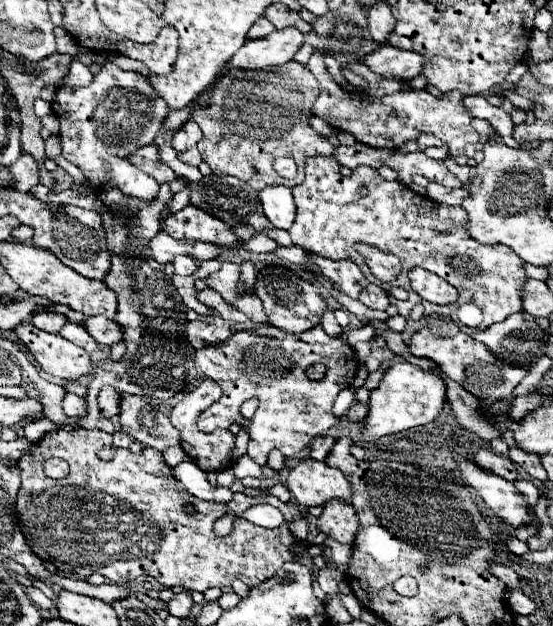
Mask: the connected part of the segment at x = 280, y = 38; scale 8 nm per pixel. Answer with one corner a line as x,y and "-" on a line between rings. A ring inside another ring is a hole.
296,27
274,31
272,35
256,41
248,39
222,73
228,73
232,69
264,69
270,65
284,65
294,59
296,51
302,45
304,33
300,33

